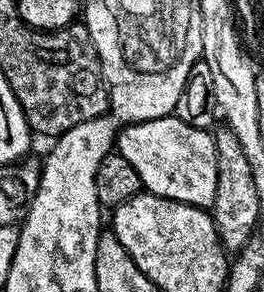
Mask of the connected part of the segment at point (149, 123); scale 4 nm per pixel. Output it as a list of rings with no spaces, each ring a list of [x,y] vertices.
[[[168,116],[124,125],[117,134],[117,152],[137,168],[143,190],[190,206],[210,207],[217,192],[217,152],[214,137],[179,118]]]

